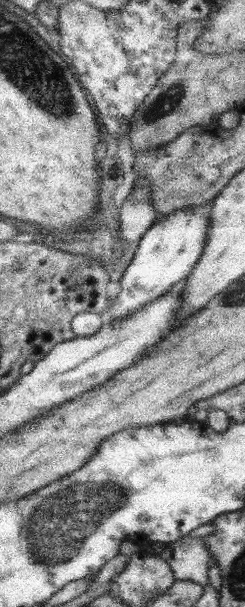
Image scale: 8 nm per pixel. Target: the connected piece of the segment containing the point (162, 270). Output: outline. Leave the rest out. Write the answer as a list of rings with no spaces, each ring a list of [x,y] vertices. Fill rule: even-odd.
[[[210,207],[177,210],[171,216],[156,220],[136,246],[135,257],[120,280],[121,290],[115,298],[118,306],[110,307],[110,312],[107,313],[109,318],[105,321],[107,324],[115,324],[129,318],[141,307],[185,283],[196,264],[200,262],[208,242],[210,210]]]

